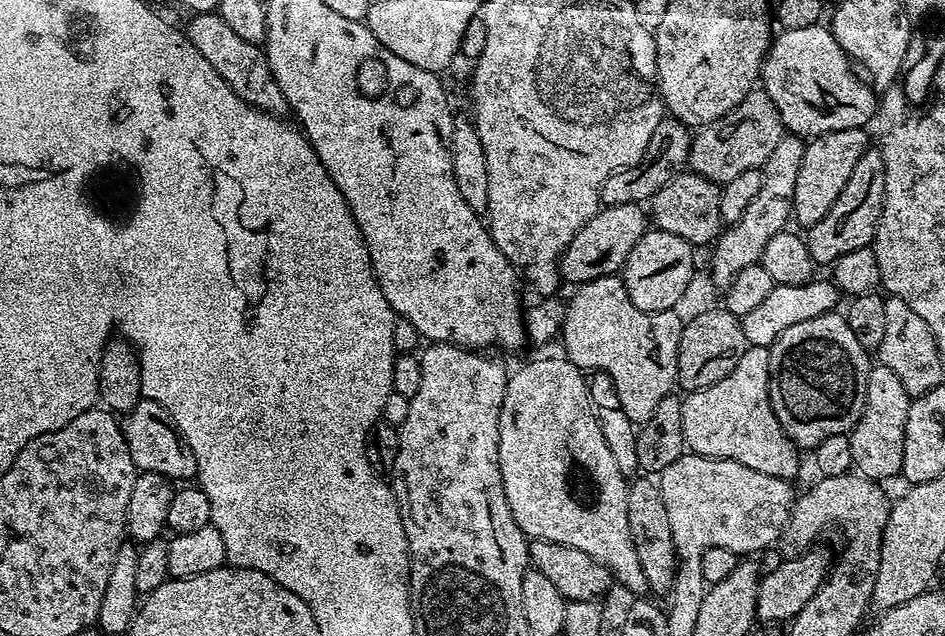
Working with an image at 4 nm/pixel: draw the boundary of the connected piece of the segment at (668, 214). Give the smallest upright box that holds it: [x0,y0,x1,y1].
[650,170,722,245]

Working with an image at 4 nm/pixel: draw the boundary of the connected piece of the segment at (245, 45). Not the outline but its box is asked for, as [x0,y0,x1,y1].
[186,12,289,117]

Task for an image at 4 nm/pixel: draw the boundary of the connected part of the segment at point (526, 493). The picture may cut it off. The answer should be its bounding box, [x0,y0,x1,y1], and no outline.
[498,354,649,598]

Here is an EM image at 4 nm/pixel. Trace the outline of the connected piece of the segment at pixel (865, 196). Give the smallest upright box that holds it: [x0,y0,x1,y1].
[806,146,886,266]

